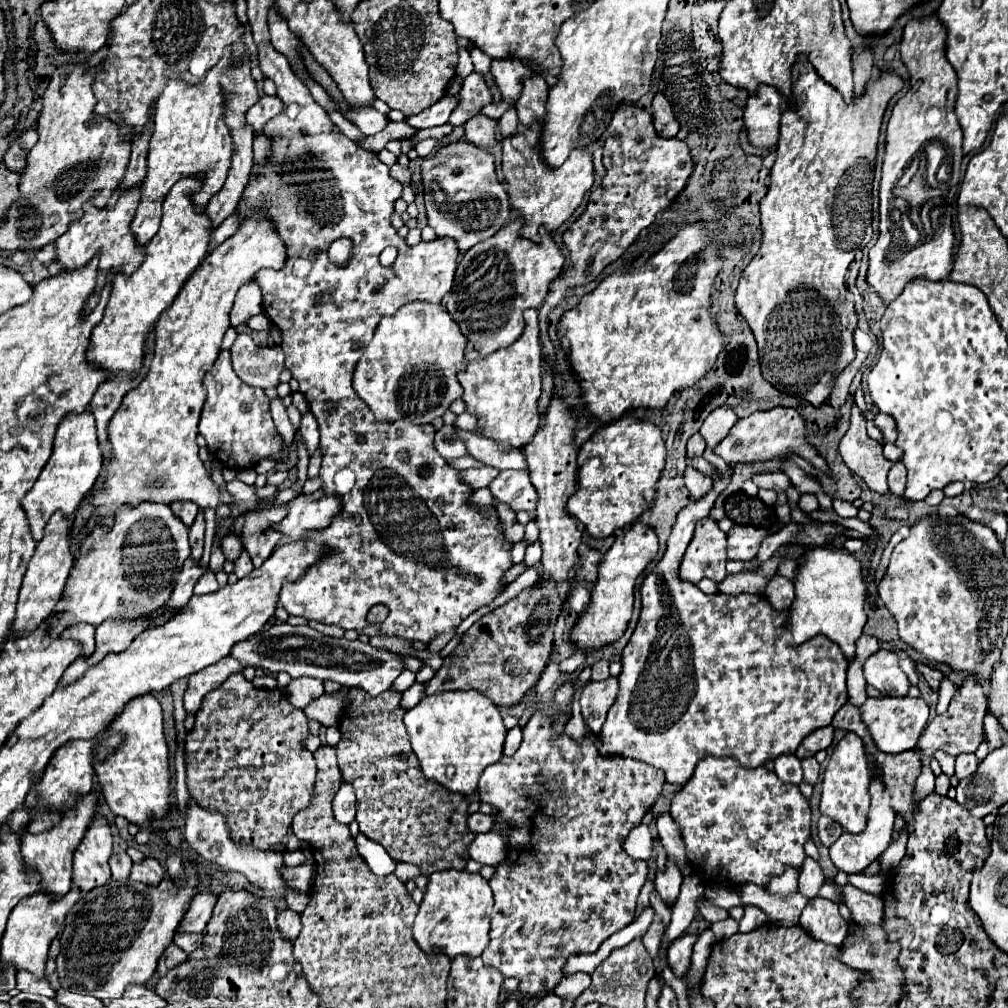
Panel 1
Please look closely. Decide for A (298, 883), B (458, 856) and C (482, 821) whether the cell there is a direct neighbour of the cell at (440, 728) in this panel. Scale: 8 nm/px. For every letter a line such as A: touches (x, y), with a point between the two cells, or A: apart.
A: apart
B: touches (419, 762)
C: apart

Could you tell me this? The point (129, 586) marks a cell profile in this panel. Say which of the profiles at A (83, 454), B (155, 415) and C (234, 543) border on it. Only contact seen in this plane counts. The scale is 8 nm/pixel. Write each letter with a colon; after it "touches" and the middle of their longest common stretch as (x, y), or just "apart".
A: apart
B: touches (145, 502)
C: apart

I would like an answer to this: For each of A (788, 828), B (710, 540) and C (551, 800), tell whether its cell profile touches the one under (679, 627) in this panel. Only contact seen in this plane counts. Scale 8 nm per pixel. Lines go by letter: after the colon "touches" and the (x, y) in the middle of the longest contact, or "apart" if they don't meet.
A: touches (722, 757)
B: touches (684, 553)
C: touches (629, 757)

